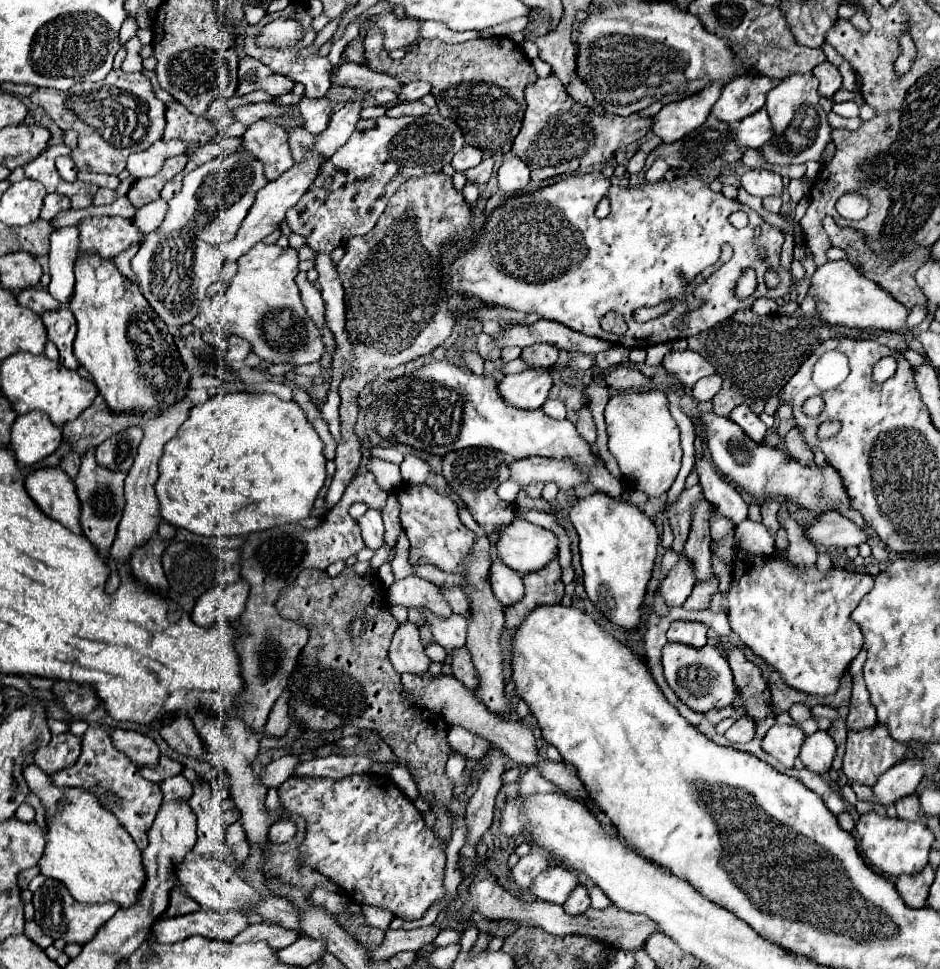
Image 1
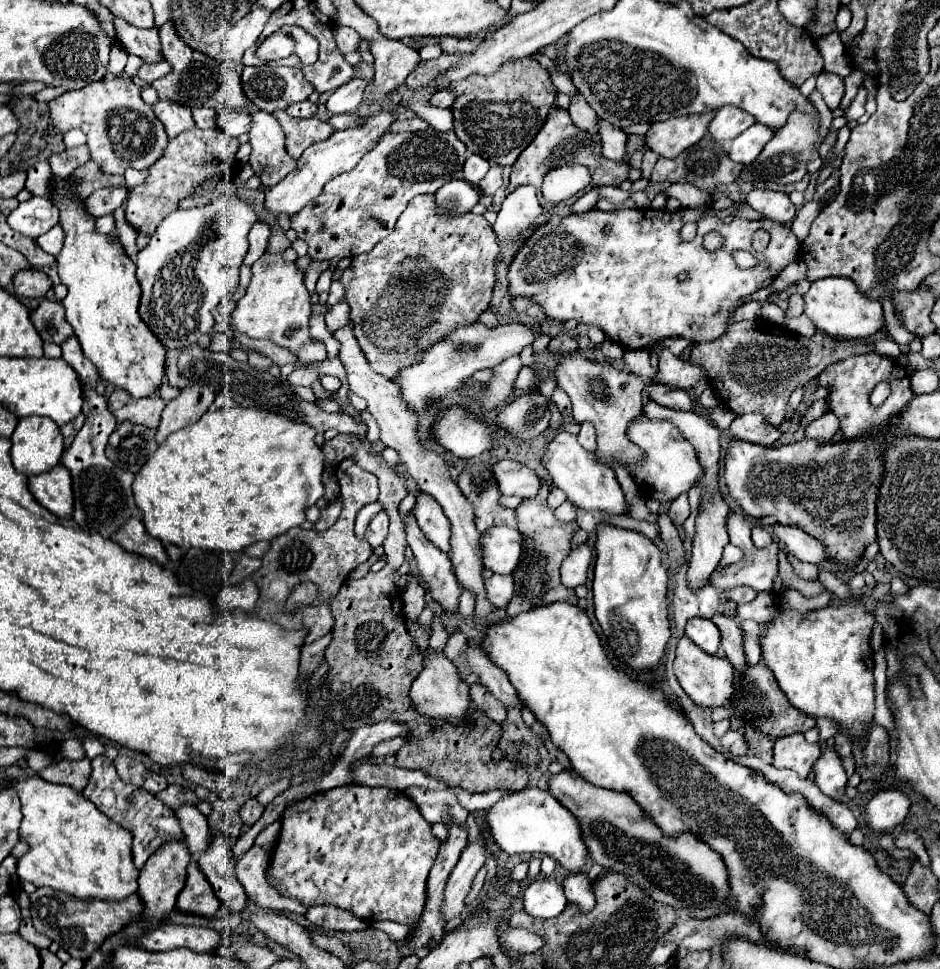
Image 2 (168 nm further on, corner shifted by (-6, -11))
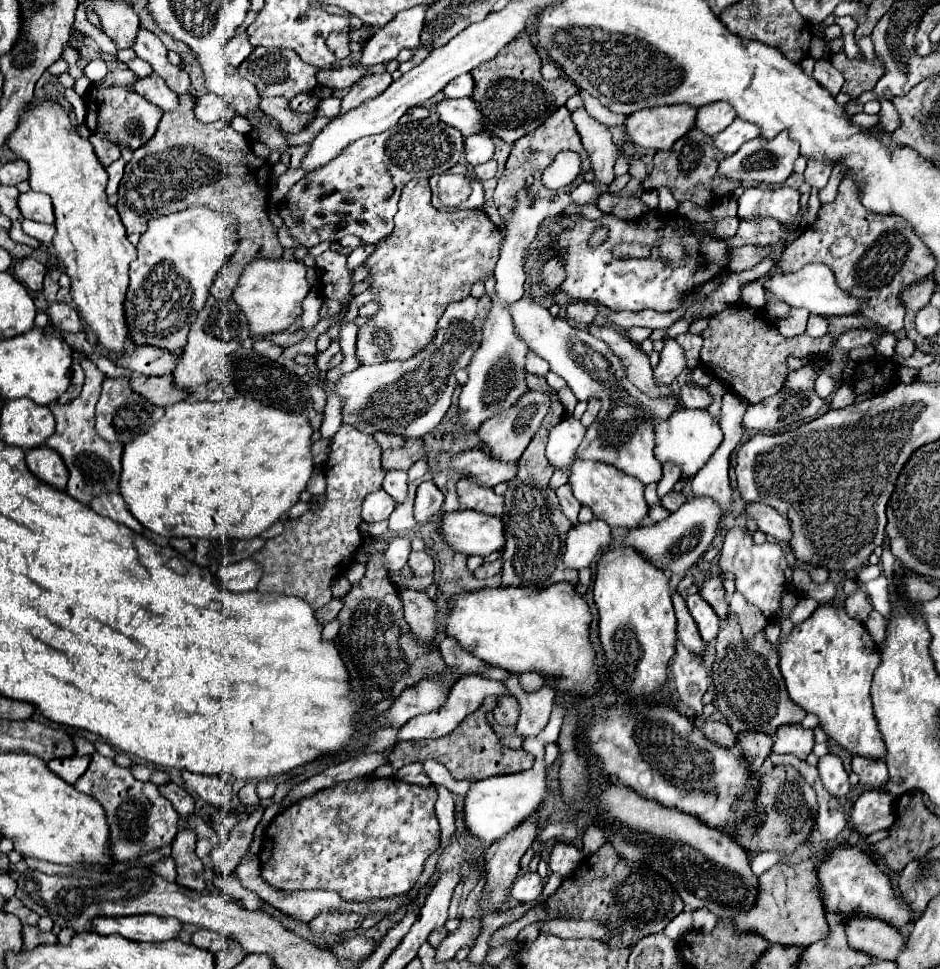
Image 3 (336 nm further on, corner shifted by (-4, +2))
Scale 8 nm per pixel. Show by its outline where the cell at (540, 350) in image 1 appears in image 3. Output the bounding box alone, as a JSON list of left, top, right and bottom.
[566,302,598,324]

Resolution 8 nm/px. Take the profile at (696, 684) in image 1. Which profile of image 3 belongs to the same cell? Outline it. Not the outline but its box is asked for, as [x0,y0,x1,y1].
[672,594,706,656]

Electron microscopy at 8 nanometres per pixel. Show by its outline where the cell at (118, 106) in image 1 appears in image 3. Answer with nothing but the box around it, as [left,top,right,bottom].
[86,84,162,150]

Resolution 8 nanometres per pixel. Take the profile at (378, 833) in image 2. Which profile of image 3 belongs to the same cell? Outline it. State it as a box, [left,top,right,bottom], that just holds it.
[260,778,440,902]

